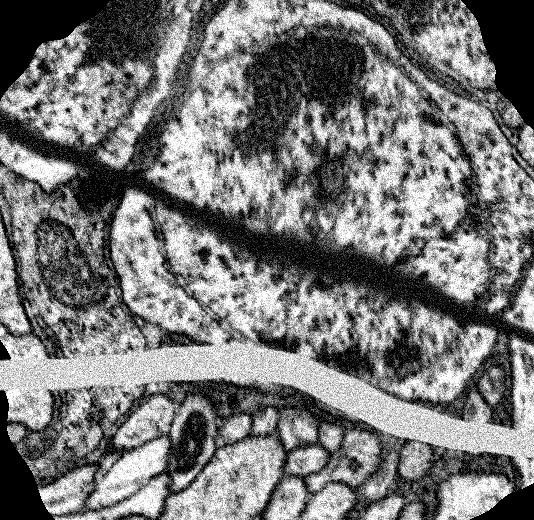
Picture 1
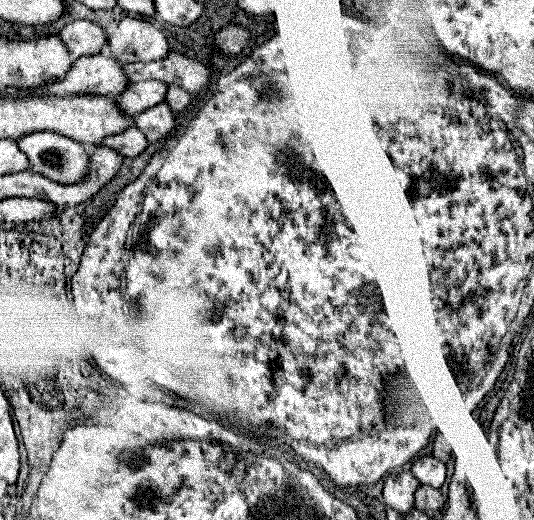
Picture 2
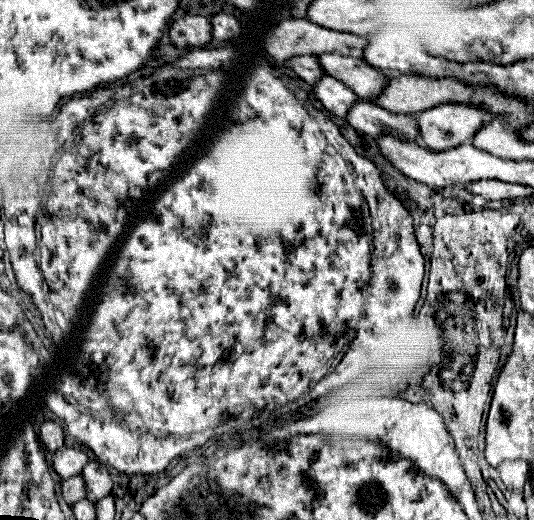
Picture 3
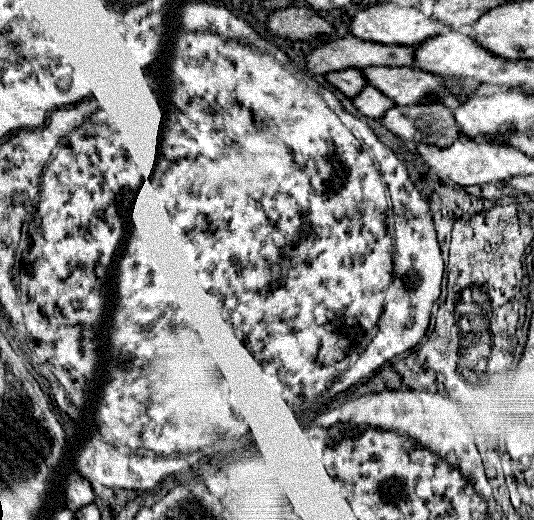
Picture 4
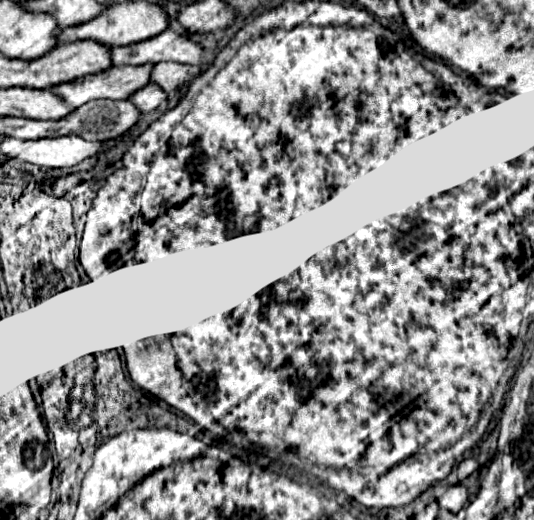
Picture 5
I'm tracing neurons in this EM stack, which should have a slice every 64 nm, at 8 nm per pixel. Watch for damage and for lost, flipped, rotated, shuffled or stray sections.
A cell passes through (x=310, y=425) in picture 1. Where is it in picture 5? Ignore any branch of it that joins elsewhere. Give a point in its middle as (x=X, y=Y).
(x=148, y=99)

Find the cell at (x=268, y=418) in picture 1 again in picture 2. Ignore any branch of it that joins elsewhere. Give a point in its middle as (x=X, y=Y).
(x=130, y=144)

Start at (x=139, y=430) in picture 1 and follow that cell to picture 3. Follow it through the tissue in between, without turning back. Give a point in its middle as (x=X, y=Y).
(x=491, y=190)

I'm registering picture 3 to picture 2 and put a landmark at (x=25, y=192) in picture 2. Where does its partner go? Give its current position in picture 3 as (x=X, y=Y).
(x=470, y=171)

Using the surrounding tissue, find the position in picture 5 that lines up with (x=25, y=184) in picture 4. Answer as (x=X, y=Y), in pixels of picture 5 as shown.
(x=525, y=204)

